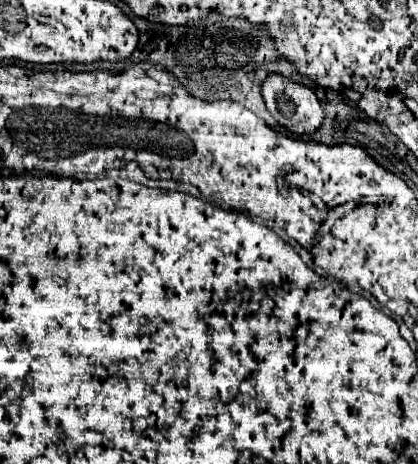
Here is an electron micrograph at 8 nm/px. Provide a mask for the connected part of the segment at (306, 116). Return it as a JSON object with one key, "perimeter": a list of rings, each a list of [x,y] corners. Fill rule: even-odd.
{"perimeter":[[[270,75],[262,83],[262,97],[278,125],[294,135],[312,135],[322,127],[324,111],[316,93],[286,77]]]}

